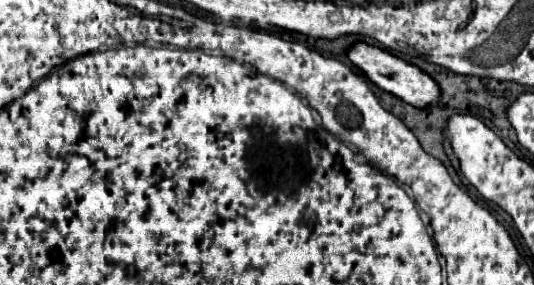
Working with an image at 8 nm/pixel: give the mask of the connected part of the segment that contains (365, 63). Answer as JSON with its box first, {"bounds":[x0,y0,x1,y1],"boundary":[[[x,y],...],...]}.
{"bounds":[348,43,440,109],"boundary":[[[356,43],[354,47],[348,49],[348,59],[374,83],[378,85],[380,89],[400,97],[402,101],[406,101],[408,105],[412,107],[418,107],[418,109],[426,109],[434,103],[440,101],[440,87],[436,85],[436,81],[424,73],[420,67],[416,65],[410,65],[398,57],[394,57],[392,53],[380,49],[380,47],[372,47],[372,45],[366,45],[366,43]]]}

